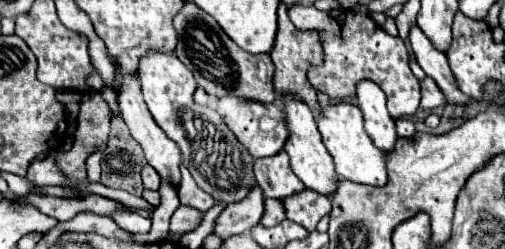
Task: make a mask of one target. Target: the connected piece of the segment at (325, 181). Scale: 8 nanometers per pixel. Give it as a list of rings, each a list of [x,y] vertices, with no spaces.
[[[279,95],[279,101],[285,107],[287,125],[289,125],[289,133],[291,133],[289,135],[289,141],[285,143],[285,151],[287,151],[287,155],[291,159],[293,173],[303,181],[305,189],[311,189],[311,191],[315,191],[319,195],[331,197],[337,191],[337,183],[341,181],[341,177],[337,175],[335,165],[333,165],[333,159],[331,159],[327,147],[321,141],[321,135],[317,131],[315,117],[313,117],[311,109],[303,101],[299,101],[297,97],[281,97]]]

